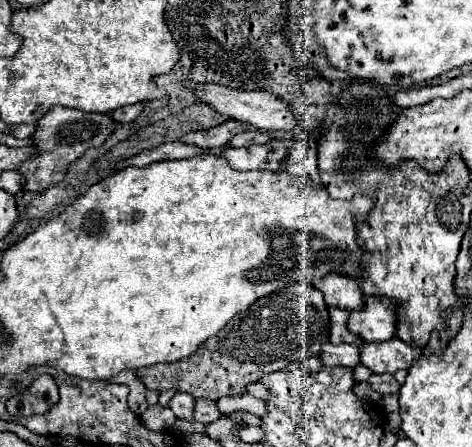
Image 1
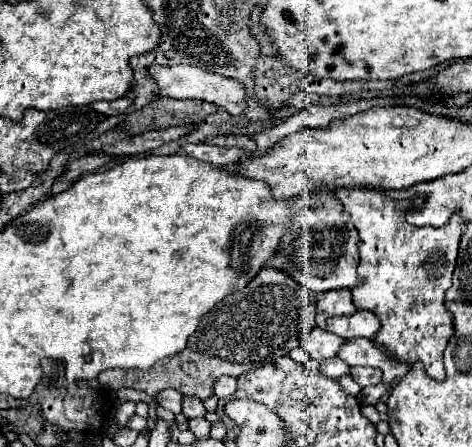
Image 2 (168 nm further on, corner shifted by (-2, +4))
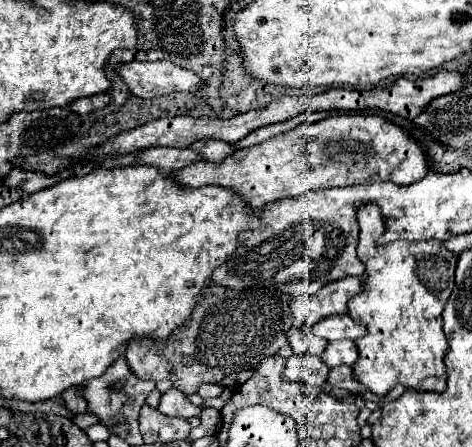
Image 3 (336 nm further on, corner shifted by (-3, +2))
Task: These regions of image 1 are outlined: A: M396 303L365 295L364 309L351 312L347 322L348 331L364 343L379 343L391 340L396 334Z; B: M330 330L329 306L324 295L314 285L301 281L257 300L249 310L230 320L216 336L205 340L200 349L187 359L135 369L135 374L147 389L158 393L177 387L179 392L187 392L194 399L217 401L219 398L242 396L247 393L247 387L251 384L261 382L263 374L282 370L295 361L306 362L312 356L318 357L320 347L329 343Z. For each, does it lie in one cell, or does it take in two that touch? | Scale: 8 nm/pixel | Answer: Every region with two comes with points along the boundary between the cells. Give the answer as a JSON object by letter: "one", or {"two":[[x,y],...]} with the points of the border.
{"A":"one","B":"one"}

